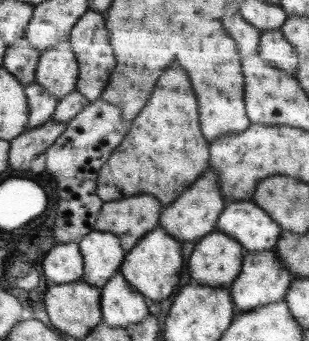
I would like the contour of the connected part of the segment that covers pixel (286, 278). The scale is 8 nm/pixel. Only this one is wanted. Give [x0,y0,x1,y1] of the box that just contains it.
[229,250,290,315]

